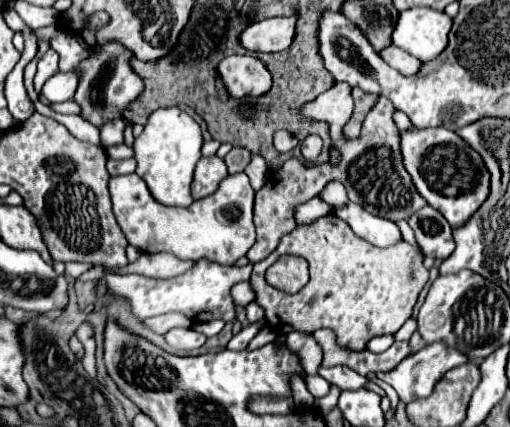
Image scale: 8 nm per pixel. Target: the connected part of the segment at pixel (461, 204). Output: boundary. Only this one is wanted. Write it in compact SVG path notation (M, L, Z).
M445 127L405 131L401 133L401 143L403 161L413 177L417 191L449 221L453 229L463 227L489 197L491 175L481 155L473 147L469 147L455 131L449 131Z

